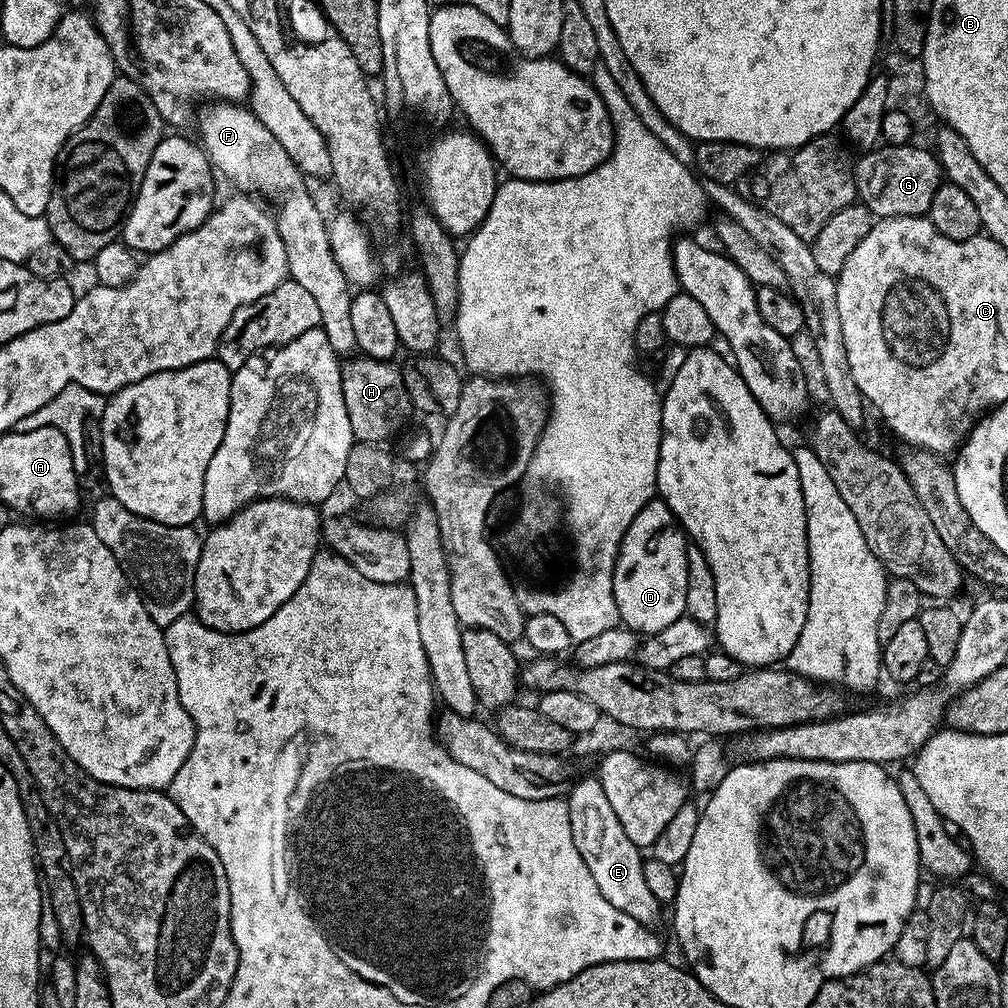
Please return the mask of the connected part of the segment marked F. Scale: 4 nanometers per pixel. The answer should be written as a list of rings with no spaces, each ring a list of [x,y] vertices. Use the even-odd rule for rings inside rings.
[[[216,102],[211,105],[212,112],[199,113],[200,132],[204,135],[202,147],[208,156],[208,163],[212,165],[217,173],[220,172],[228,180],[233,180],[237,184],[237,189],[248,194],[259,194],[264,196],[284,196],[284,201],[280,204],[280,212],[275,213],[276,225],[282,234],[282,242],[286,246],[288,254],[288,274],[291,280],[298,282],[298,286],[303,286],[307,292],[313,296],[315,304],[318,306],[320,315],[320,327],[323,328],[326,338],[330,338],[330,346],[336,351],[336,355],[341,358],[348,358],[357,351],[354,338],[353,323],[350,318],[351,300],[354,295],[353,285],[349,284],[342,266],[332,253],[332,243],[328,233],[329,221],[324,220],[320,213],[320,208],[316,205],[314,197],[308,193],[305,177],[302,175],[299,166],[291,158],[291,154],[283,149],[279,138],[275,137],[263,125],[252,112],[252,110],[240,102]]]

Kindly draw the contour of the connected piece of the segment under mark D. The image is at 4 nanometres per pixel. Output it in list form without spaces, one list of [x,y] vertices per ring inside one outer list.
[[[659,498],[630,522],[630,530],[620,543],[620,556],[614,566],[614,602],[618,602],[620,624],[637,634],[665,630],[685,615],[689,541],[670,506]]]

